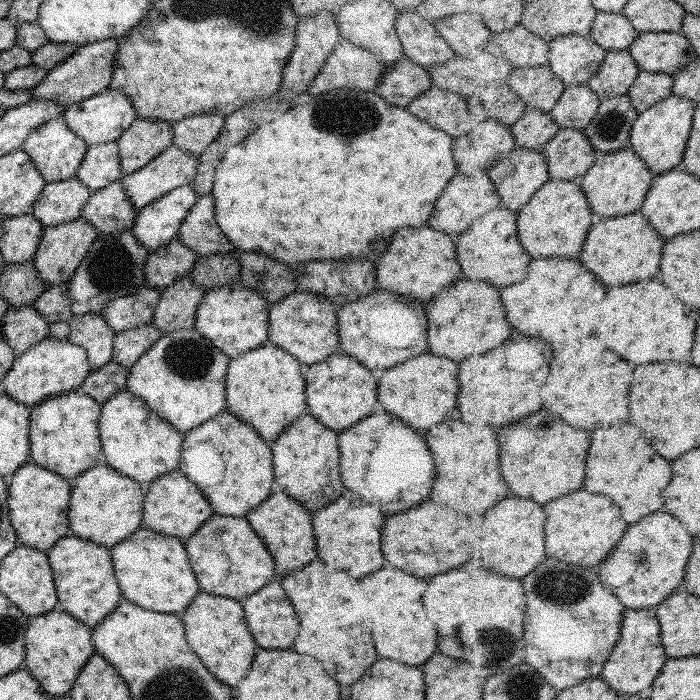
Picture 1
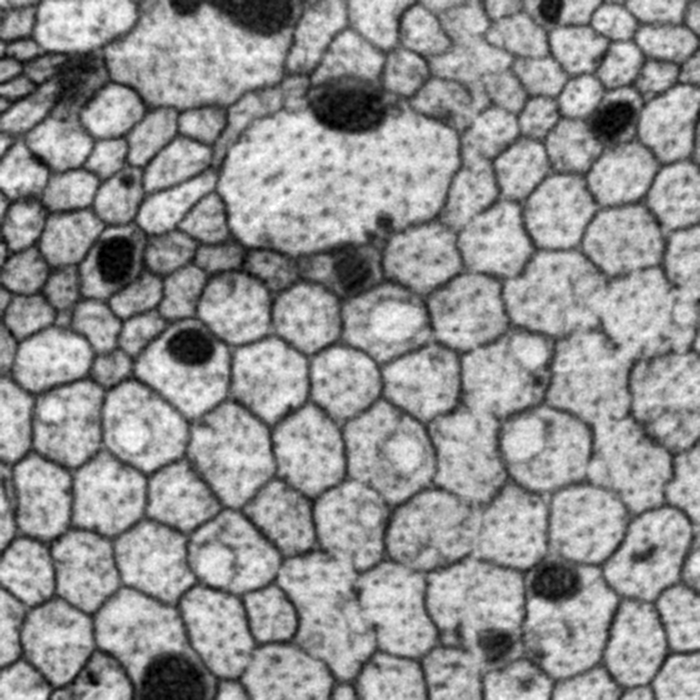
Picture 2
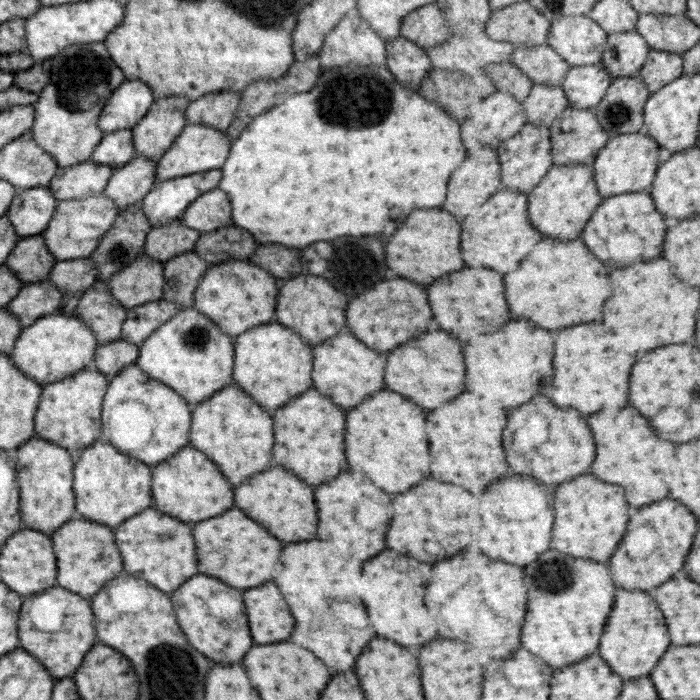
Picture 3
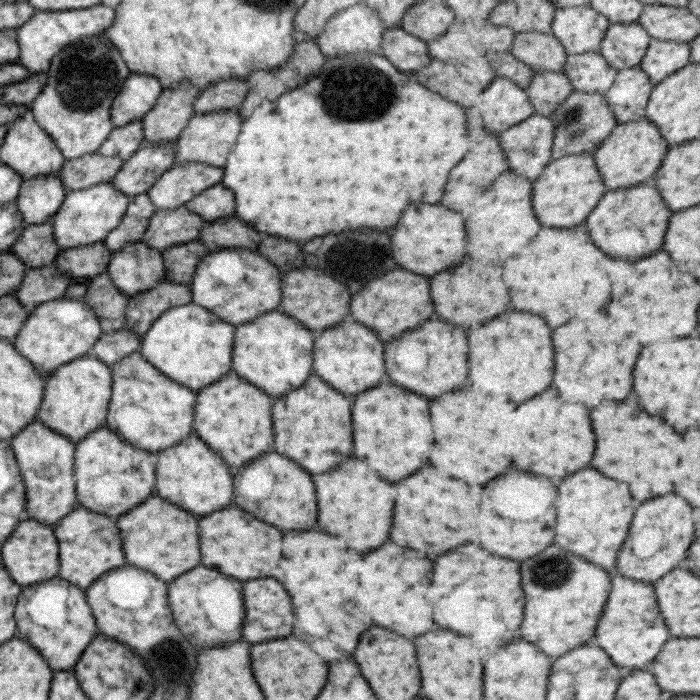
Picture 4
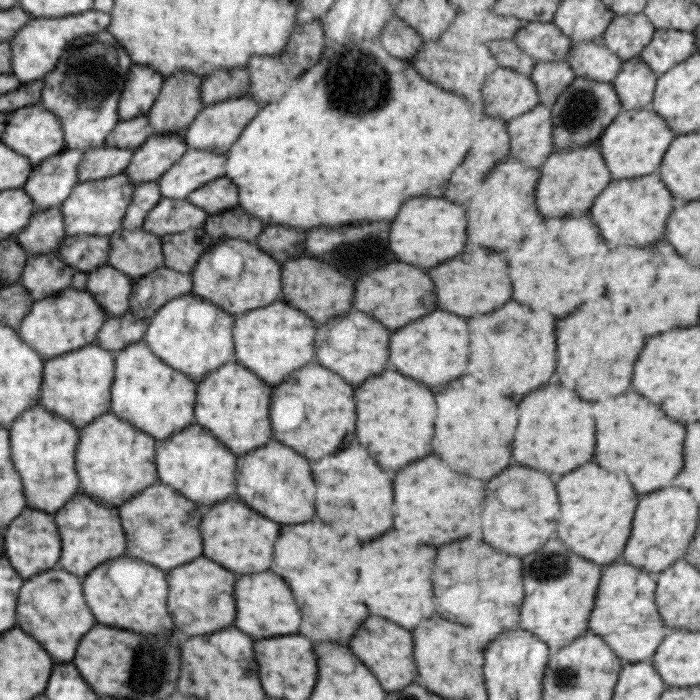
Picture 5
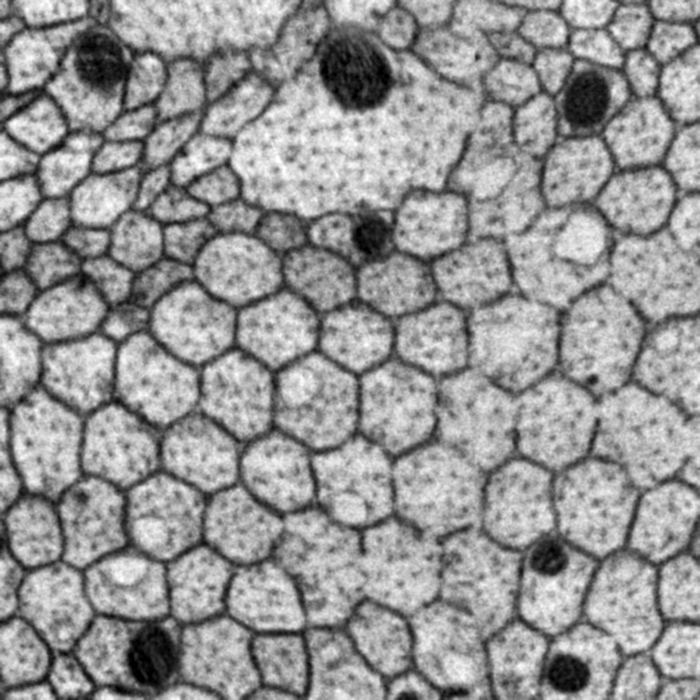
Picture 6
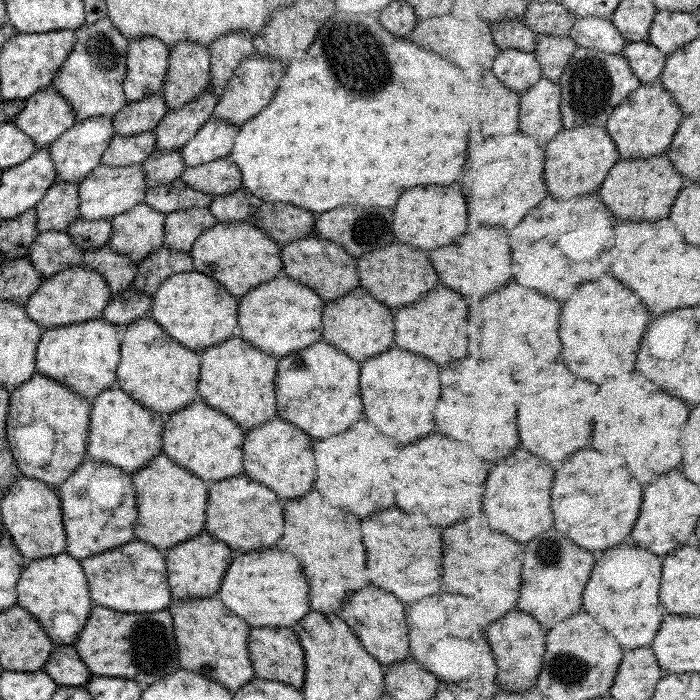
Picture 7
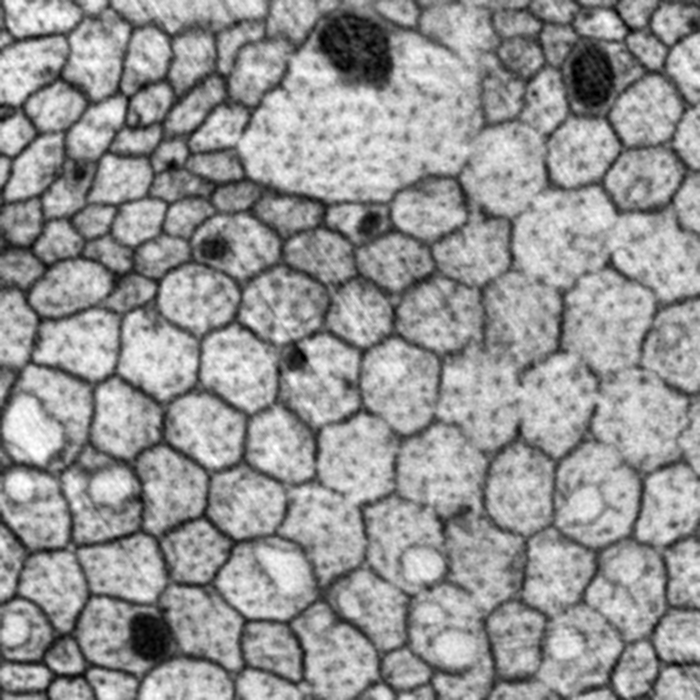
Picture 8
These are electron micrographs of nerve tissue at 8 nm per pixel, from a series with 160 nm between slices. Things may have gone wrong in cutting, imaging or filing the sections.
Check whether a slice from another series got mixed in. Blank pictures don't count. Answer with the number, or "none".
none

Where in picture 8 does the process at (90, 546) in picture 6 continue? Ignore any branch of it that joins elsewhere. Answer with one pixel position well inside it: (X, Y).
(91, 524)

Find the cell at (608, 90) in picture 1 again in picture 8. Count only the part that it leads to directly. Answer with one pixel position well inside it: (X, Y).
(638, 7)

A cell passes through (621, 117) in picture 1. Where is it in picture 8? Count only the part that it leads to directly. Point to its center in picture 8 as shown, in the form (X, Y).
(645, 44)

